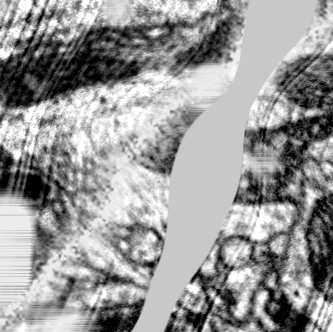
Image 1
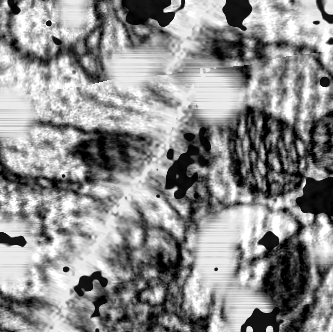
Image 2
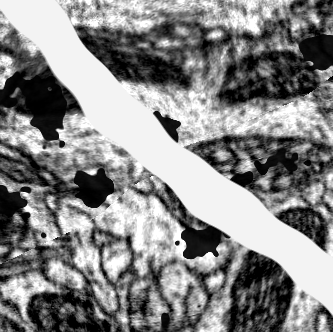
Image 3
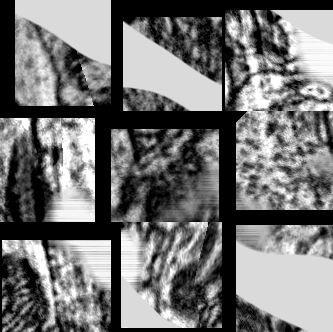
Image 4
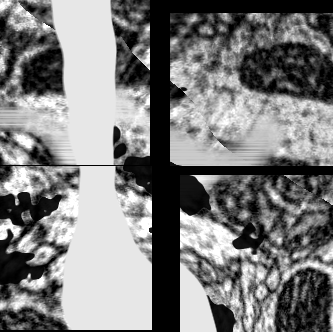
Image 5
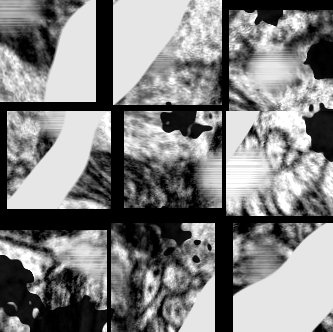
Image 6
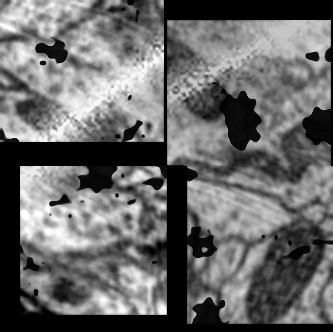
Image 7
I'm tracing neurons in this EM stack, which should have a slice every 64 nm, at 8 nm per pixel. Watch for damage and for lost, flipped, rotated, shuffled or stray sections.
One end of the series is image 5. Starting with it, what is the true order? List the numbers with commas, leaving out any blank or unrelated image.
5, 3, 1, 6, 7, 4, 2

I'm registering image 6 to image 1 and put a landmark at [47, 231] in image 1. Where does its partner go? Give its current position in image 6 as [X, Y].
[135, 288]

